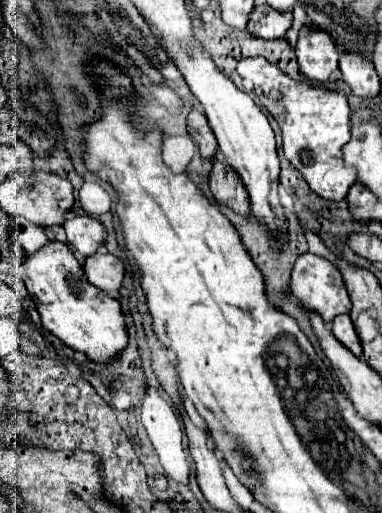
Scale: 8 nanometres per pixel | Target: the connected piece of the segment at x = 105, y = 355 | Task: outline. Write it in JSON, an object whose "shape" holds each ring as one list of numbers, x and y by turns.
{"shape":[[52,239,36,253,26,255,16,271,36,303,44,329,56,335,62,343,74,351,82,351,92,361,112,361,126,347,128,335,120,303,86,281,82,265,66,243]]}

